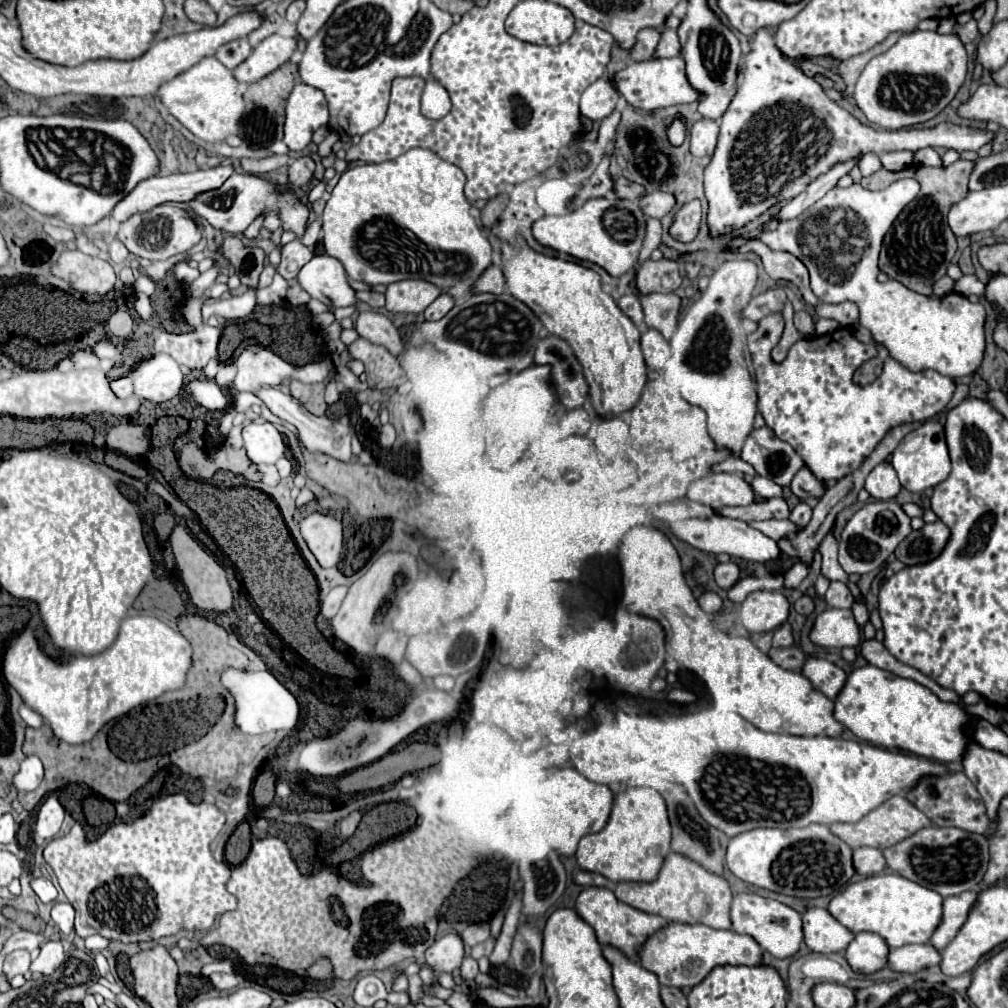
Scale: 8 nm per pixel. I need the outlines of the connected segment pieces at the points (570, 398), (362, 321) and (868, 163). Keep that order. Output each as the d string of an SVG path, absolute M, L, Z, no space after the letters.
M555 335L539 339L535 345L535 363L549 363L553 367L553 383L565 409L583 407L589 395L589 387L583 377L583 369L567 341Z
M361 313L355 321L355 329L363 339L375 345L383 345L395 357L399 357L405 351L397 327L381 313Z
M867 153L867 155L863 155L861 161L859 161L859 169L861 169L861 173L863 173L865 177L869 177L869 175L873 175L875 171L881 169L881 161L879 161L879 157L877 157L875 153Z

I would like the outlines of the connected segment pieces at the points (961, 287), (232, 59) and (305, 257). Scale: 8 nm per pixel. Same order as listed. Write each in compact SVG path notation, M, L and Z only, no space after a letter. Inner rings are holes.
M963 275L957 283L955 283L955 291L961 295L969 297L970 295L979 295L985 297L985 283L981 283L975 275Z
M247 39L231 41L223 47L219 47L219 51L215 53L215 57L229 69L235 69L237 65L241 65L249 55L251 55L251 47L249 47Z
M295 239L287 245L283 245L283 255L281 255L281 263L279 263L277 271L283 279L291 281L291 279L297 277L299 269L305 263L309 263L311 259L313 259L313 251L309 247L305 247L299 239Z

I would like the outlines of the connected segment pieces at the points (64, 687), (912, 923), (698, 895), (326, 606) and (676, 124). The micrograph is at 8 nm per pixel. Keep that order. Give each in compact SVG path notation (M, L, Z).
M135 615L135 617L127 617L121 623L119 637L109 649L105 649L99 655L91 655L91 657L77 655L67 663L55 663L53 659L49 659L39 649L33 631L25 629L7 647L7 653L3 657L3 675L5 675L7 683L13 689L17 689L17 693L23 697L23 701L47 721L47 725L53 729L57 739L79 745L79 743L91 741L97 735L97 731L111 719L121 717L121 715L129 713L133 707L139 707L151 699L157 699L167 691L181 689L185 685L191 663L193 663L191 643L179 631L171 629L157 617Z
M899 873L871 875L857 883L849 883L829 903L829 913L853 933L871 931L879 933L889 947L903 947L909 943L927 943L941 923L943 897L925 889Z
M679 853L667 855L667 859L661 867L661 873L653 883L617 883L615 897L639 911L661 915L667 921L689 923L689 925L703 923L713 929L731 929L729 883L723 877L703 869L699 863L687 859Z
M333 587L333 589L327 593L327 597L323 599L323 603L321 603L321 615L323 615L325 619L335 617L335 613L339 611L339 607L341 607L341 603L343 603L343 599L345 599L345 589L347 589L347 587Z
M681 119L673 121L671 129L667 129L667 137L669 137L669 141L673 145L681 145L683 143L683 139L685 139L685 125L683 125Z

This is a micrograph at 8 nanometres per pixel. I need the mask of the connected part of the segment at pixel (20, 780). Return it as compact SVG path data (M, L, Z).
M29 755L29 757L23 761L19 773L15 775L13 785L15 785L19 791L33 791L33 789L39 787L41 779L43 779L43 763L41 763L39 757Z

